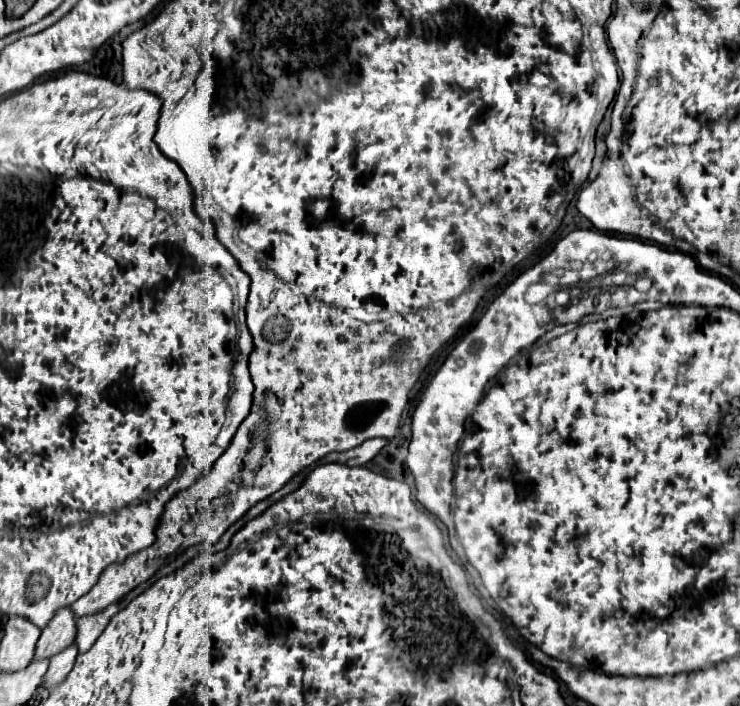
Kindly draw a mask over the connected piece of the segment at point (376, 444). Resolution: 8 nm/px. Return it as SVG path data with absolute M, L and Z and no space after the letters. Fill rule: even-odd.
M375 437L375 439L369 439L367 443L355 447L355 449L349 449L349 451L343 451L343 453L337 453L337 463L347 463L347 465L365 465L369 463L385 445L389 443L389 439L383 439L383 437Z

